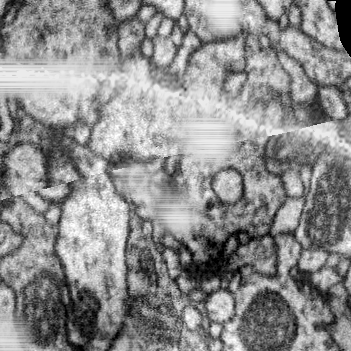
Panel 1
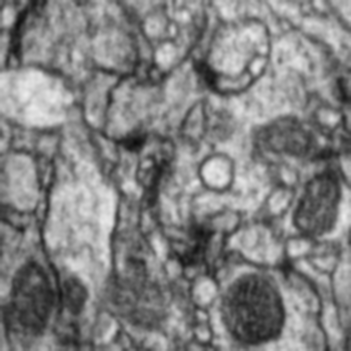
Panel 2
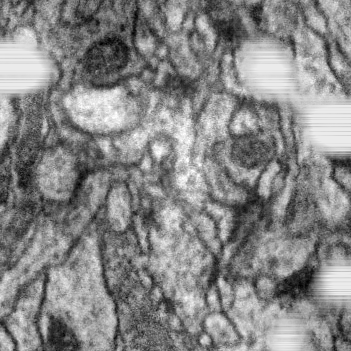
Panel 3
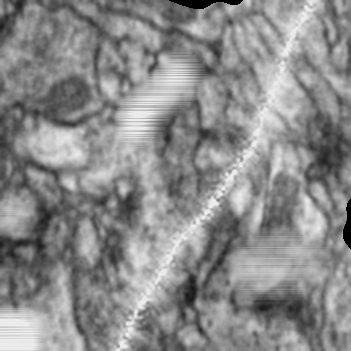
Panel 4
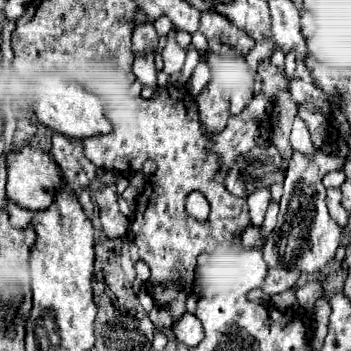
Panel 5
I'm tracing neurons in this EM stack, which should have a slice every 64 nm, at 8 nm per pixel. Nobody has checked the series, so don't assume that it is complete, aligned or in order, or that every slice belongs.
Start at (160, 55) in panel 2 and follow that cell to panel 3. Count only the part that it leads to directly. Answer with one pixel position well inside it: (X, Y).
(145, 41)

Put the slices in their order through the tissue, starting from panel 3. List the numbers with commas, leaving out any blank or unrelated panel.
3, 4, 5, 1, 2

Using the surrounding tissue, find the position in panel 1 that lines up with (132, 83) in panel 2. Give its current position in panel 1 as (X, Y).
(123, 97)

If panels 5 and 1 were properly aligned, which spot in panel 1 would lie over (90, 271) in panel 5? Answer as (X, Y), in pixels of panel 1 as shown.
(123, 259)

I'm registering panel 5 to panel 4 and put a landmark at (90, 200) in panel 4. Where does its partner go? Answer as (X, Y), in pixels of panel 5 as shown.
(114, 173)

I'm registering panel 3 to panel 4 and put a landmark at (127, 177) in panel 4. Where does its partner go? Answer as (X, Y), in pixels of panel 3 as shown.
(162, 140)

